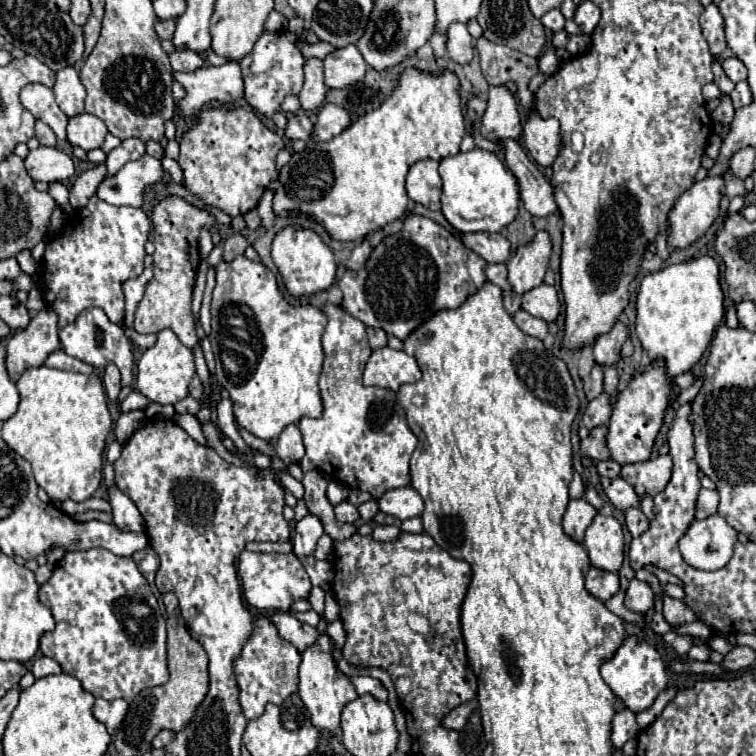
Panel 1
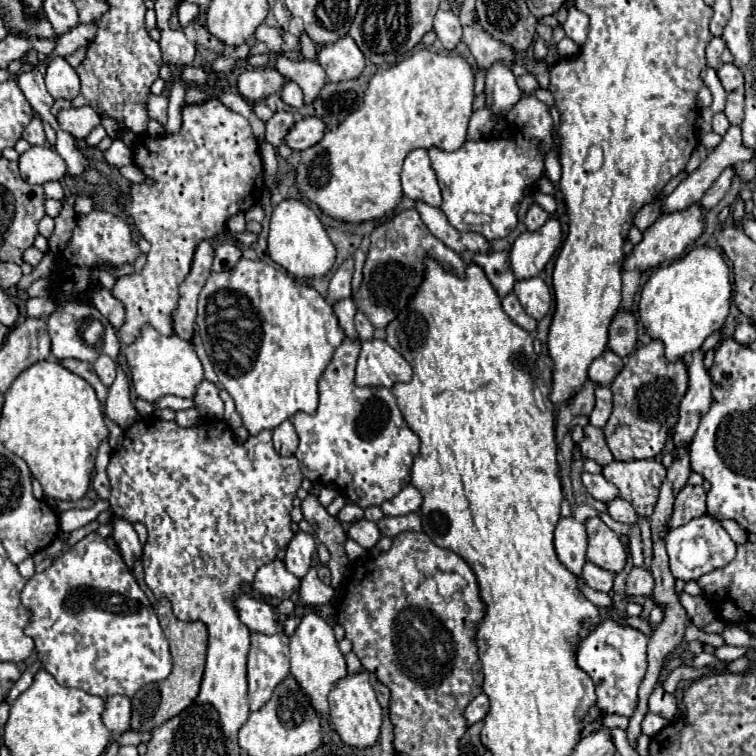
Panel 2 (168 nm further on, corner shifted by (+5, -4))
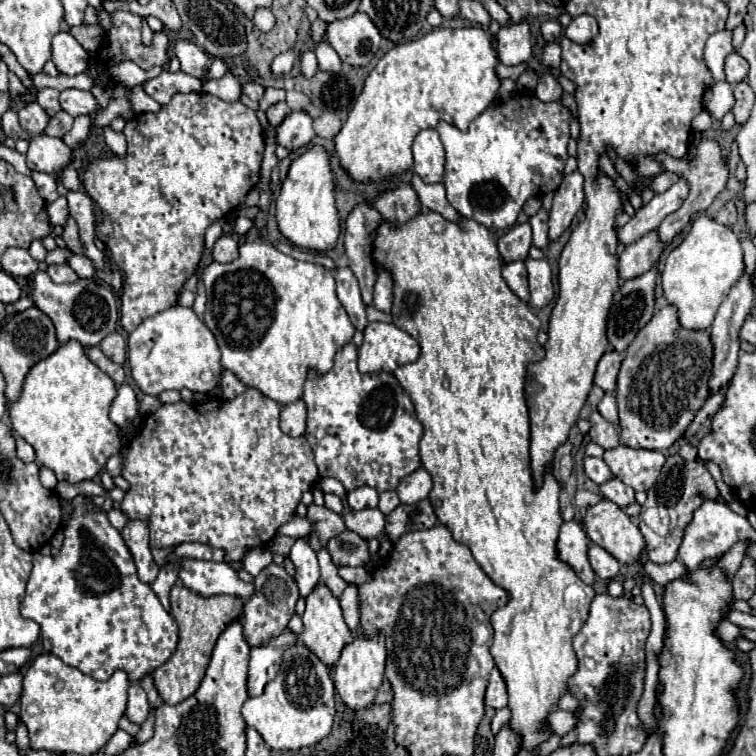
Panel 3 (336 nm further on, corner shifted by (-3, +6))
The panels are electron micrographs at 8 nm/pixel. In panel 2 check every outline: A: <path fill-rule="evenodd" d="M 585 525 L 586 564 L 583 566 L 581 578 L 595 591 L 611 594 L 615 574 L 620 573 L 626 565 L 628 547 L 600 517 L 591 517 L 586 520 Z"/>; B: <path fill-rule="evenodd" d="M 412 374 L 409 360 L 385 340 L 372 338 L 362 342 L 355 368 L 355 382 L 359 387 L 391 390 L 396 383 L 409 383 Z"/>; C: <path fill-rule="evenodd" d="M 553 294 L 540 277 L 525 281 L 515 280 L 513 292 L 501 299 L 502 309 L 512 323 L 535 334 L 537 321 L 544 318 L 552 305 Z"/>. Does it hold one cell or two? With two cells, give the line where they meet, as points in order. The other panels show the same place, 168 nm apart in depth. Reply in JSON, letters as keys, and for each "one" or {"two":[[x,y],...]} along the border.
{"A":{"two":[[586,560],[600,566],[614,574]]},"B":"one","C":{"two":[[512,292],[524,310],[536,322]]}}

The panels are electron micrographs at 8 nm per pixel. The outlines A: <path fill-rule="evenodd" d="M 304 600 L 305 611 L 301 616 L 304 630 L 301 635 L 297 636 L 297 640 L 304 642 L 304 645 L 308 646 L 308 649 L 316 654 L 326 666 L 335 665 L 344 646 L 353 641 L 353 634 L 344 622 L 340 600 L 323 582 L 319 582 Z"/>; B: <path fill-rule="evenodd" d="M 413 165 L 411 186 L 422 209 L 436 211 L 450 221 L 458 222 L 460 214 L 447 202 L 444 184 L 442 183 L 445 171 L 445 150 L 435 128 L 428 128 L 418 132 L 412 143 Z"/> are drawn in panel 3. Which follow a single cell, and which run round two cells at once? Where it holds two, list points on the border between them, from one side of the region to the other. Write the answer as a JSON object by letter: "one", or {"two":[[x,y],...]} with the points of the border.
{"A":"one","B":{"two":[[414,173],[427,183],[441,182]]}}

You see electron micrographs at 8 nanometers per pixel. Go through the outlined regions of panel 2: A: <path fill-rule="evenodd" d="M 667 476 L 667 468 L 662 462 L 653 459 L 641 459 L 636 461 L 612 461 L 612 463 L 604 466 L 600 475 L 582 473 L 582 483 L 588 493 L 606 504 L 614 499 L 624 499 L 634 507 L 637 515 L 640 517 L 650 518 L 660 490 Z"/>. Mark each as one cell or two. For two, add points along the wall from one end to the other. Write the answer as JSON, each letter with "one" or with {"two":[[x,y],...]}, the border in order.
{"A":{"two":[[601,474],[617,488],[619,497]]}}

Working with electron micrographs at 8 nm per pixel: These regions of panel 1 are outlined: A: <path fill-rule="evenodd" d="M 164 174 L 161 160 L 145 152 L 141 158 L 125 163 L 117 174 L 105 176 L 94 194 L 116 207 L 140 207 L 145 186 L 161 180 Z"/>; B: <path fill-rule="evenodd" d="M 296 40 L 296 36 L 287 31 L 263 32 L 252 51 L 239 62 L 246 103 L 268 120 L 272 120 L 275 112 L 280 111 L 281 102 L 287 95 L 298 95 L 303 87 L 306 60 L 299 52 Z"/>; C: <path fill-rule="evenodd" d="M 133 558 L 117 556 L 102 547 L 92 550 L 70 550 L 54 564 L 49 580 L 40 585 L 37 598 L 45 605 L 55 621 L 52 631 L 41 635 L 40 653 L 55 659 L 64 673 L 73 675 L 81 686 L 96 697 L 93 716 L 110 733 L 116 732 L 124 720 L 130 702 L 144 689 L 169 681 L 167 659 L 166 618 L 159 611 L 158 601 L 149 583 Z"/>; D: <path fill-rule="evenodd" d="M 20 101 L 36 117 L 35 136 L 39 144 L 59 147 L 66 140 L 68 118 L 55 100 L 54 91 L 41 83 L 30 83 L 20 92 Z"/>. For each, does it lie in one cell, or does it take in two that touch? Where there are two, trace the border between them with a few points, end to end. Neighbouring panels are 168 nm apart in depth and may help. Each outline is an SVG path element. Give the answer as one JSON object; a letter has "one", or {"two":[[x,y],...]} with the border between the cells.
{"A":"one","B":"one","C":{"two":[[96,698],[123,698],[128,703]]},"D":{"two":[[36,120],[40,119],[44,122],[59,142]]}}

